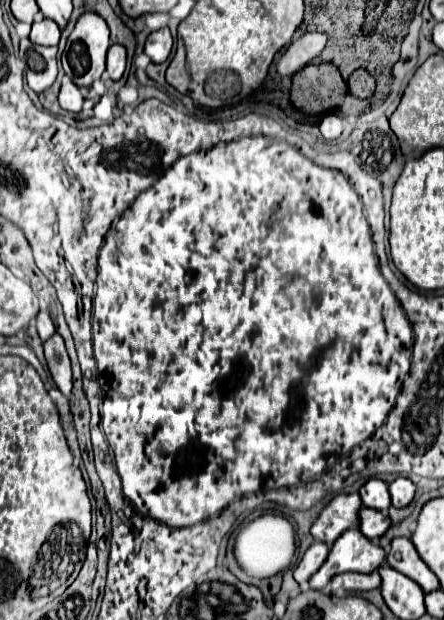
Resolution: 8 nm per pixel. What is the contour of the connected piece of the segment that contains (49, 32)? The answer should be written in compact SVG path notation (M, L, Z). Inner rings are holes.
M47 18L35 20L31 28L31 42L41 44L41 46L57 46L59 44L59 26L55 22L49 22Z

